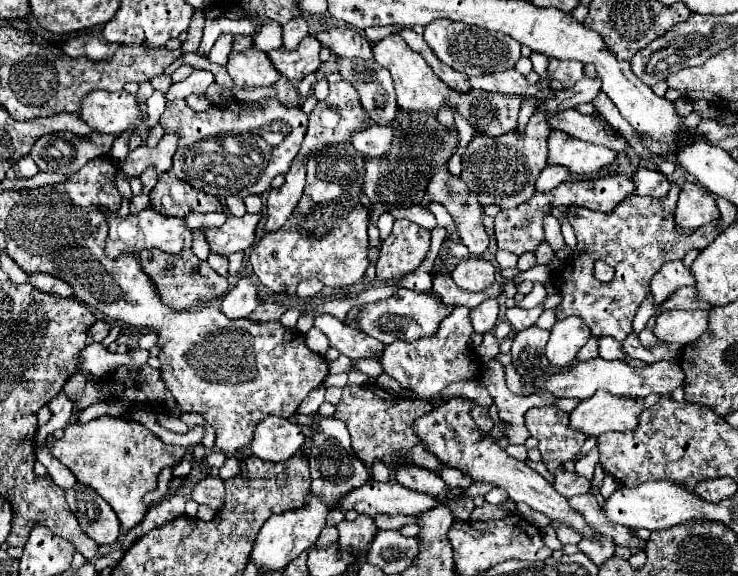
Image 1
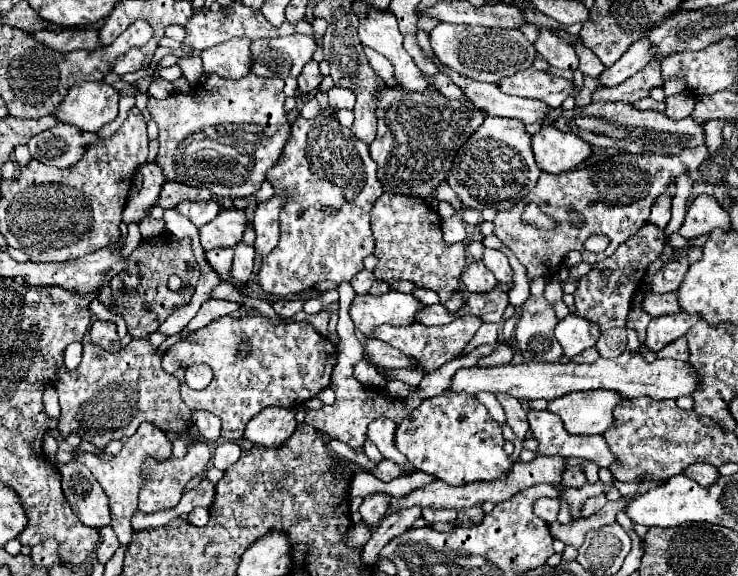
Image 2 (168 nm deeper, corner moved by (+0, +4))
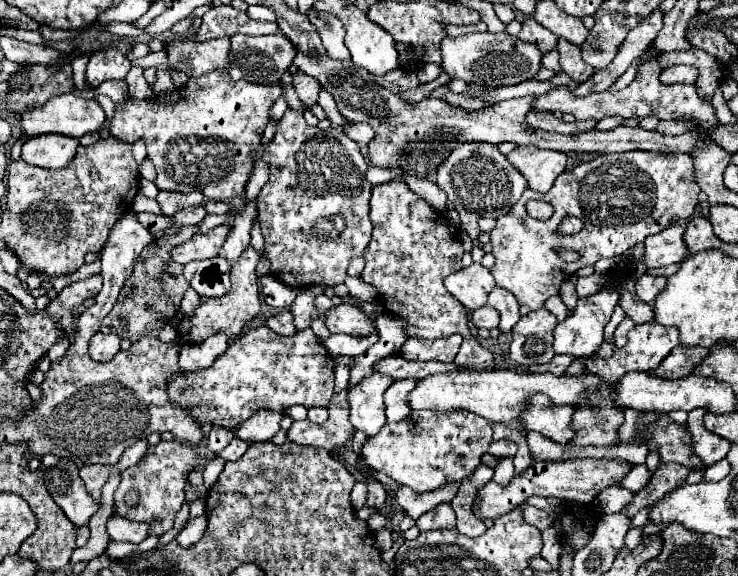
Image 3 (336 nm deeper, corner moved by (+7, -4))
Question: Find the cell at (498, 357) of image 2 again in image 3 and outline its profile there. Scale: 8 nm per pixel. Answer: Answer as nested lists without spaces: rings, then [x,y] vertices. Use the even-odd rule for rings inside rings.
[[[391,179],[373,187],[369,201],[369,217],[373,221],[373,239],[365,249],[365,269],[361,279],[377,287],[379,303],[389,315],[405,321],[405,335],[415,339],[441,339],[453,333],[463,337],[455,365],[481,371],[493,365],[493,355],[469,331],[467,309],[451,297],[443,287],[447,275],[463,269],[463,247],[459,229],[449,223],[447,215],[429,207],[405,181]]]

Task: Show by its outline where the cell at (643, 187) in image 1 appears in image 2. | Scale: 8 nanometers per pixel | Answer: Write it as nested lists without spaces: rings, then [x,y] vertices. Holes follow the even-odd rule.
[[[664,193],[664,197],[660,197],[660,201],[656,201],[656,205],[652,207],[650,221],[656,221],[656,225],[660,229],[664,229],[666,223],[670,221],[670,205],[672,205],[672,197],[668,193]]]

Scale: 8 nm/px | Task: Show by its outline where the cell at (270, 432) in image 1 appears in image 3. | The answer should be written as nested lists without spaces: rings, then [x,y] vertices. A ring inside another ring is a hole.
[[[257,411],[253,417],[249,417],[247,421],[243,421],[237,429],[235,429],[235,435],[243,441],[249,441],[249,443],[255,443],[255,441],[269,441],[281,427],[281,413],[275,413],[275,411]]]

